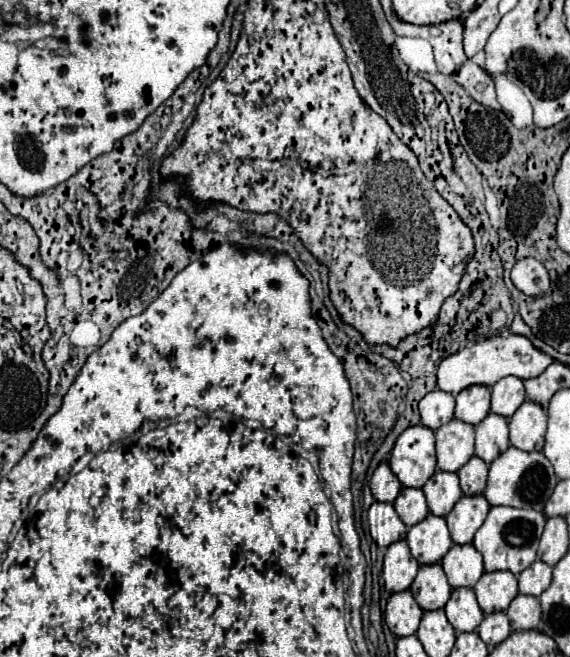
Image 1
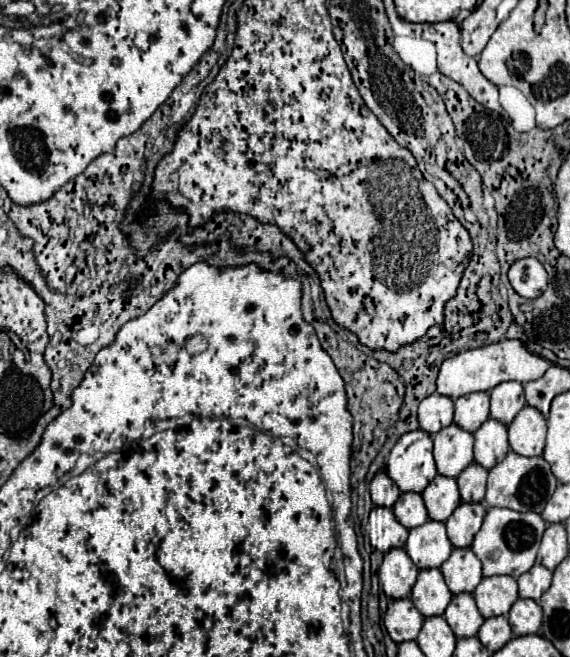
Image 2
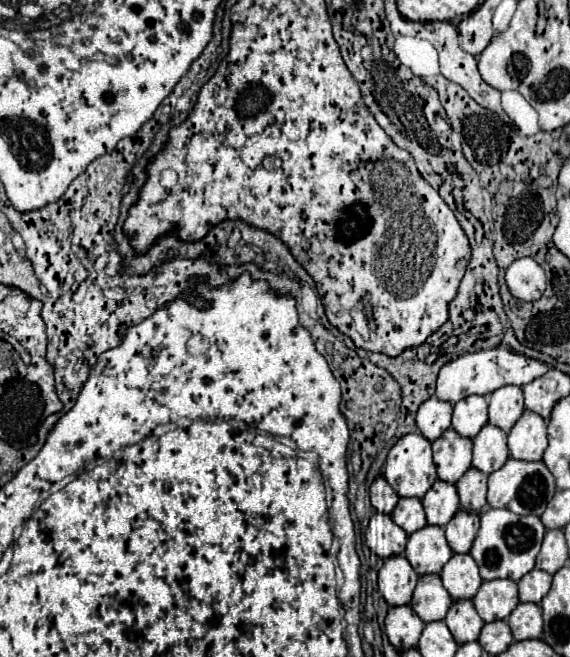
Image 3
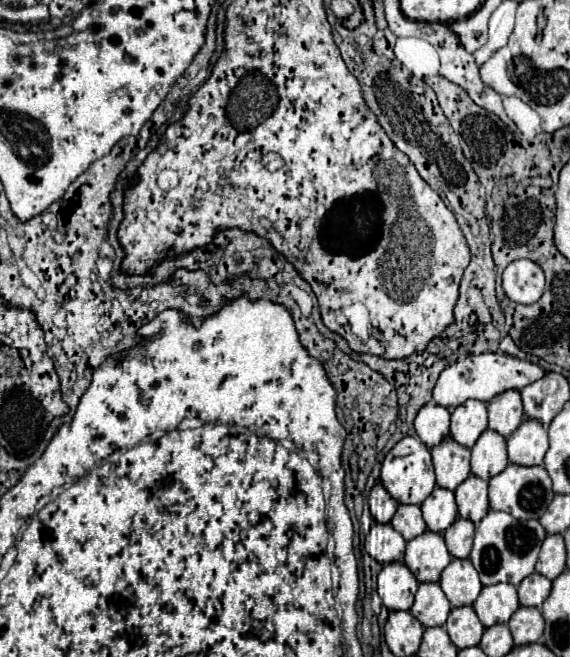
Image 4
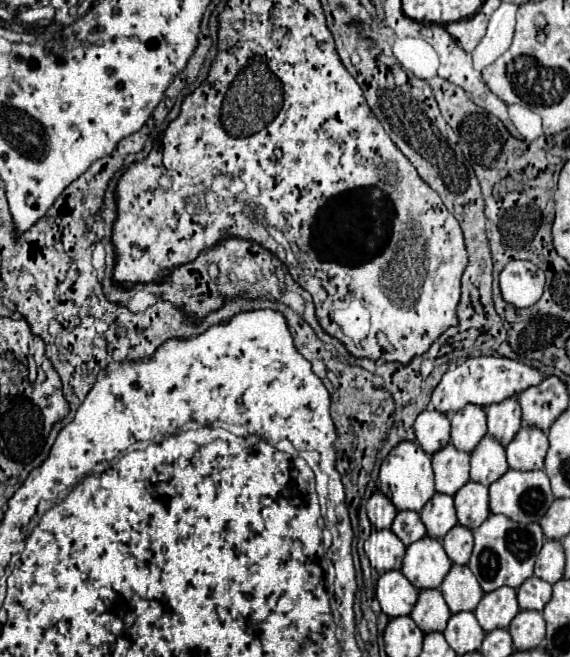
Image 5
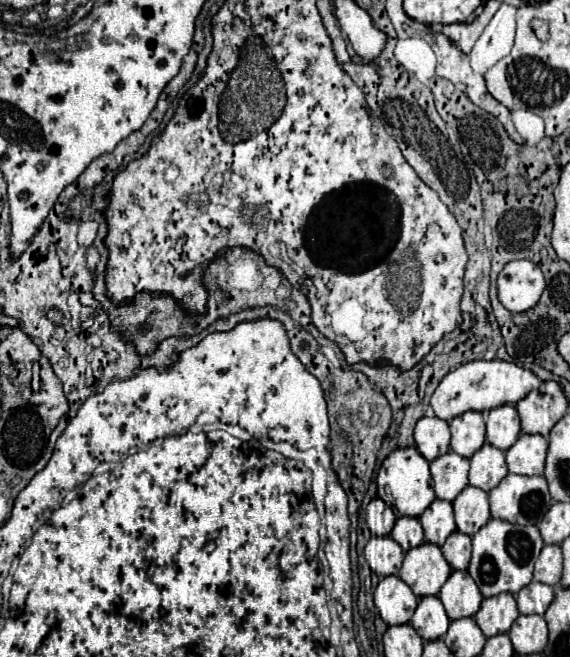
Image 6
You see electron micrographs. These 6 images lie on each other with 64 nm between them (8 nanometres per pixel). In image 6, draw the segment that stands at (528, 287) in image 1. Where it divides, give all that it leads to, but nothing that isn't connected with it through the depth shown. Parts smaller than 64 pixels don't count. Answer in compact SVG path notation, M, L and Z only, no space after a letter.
M512 260L498 274L498 298L510 312L530 310L544 288L544 276L530 260Z

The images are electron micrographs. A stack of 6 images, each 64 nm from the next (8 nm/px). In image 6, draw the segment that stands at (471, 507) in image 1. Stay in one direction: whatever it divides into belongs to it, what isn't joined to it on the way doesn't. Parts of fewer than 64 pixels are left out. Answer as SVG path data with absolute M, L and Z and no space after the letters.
M452 532L442 544L442 554L454 570L466 570L472 552L472 538L462 532Z

